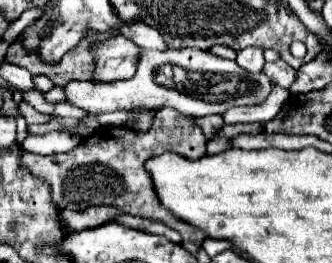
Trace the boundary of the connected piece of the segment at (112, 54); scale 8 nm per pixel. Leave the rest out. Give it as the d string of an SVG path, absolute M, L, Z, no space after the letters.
M110 36L100 44L92 42L90 44L90 54L94 56L92 80L100 82L130 80L136 72L138 52L140 48L124 36Z

